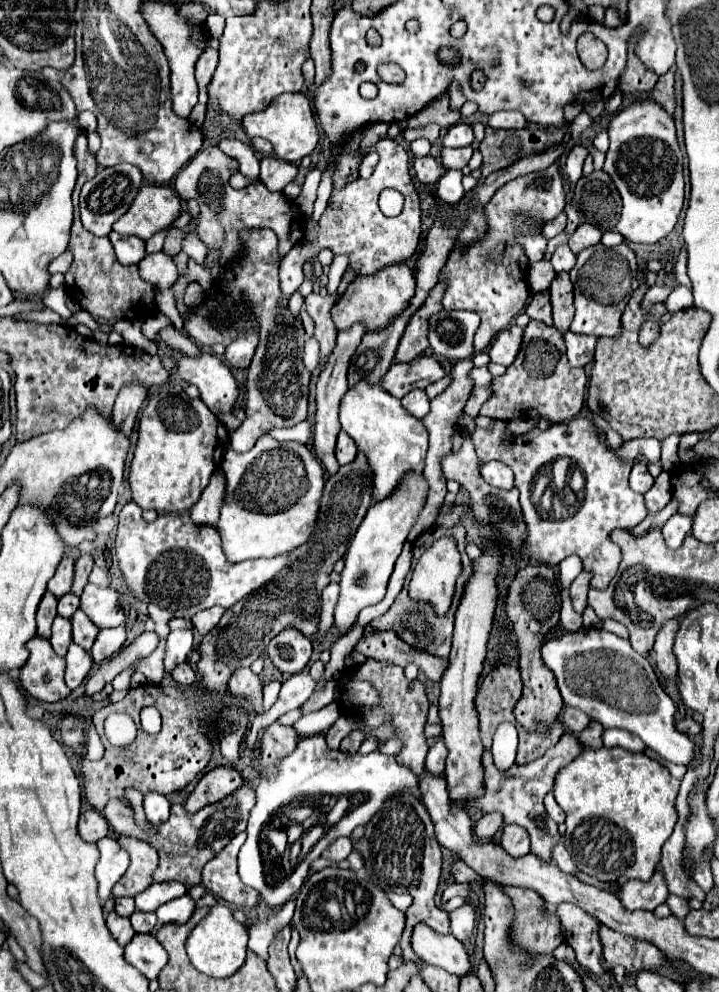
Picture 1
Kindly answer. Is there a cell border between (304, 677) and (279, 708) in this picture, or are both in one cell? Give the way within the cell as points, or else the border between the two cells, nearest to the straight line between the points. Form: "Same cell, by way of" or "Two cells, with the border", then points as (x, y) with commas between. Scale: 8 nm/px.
Same cell, by way of (296, 698)

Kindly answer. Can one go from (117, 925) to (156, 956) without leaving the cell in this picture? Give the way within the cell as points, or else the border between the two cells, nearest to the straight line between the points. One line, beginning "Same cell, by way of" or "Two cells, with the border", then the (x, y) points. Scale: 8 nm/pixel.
Two cells, with the border (124, 947), (126, 947), (132, 941), (132, 938), (137, 933)

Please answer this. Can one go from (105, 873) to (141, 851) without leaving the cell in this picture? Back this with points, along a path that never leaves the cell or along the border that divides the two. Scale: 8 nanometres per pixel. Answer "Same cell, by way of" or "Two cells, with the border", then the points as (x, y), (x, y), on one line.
Two cells, with the border (112, 895), (112, 888), (126, 873), (130, 863), (130, 855), (126, 850), (122, 850), (119, 847), (118, 836)

